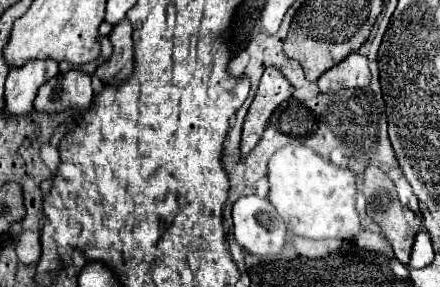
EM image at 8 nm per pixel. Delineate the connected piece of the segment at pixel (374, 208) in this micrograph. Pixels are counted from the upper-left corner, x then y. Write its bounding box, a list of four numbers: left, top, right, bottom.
[364,165,424,263]

